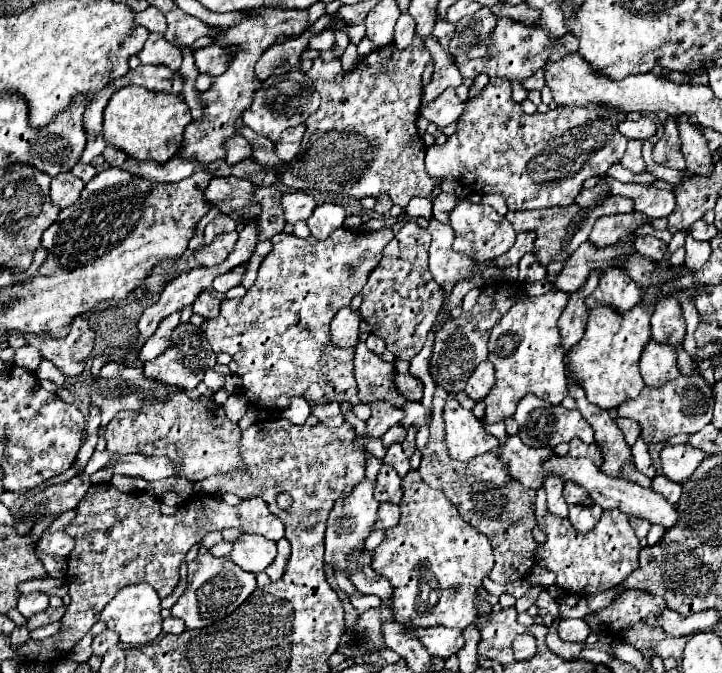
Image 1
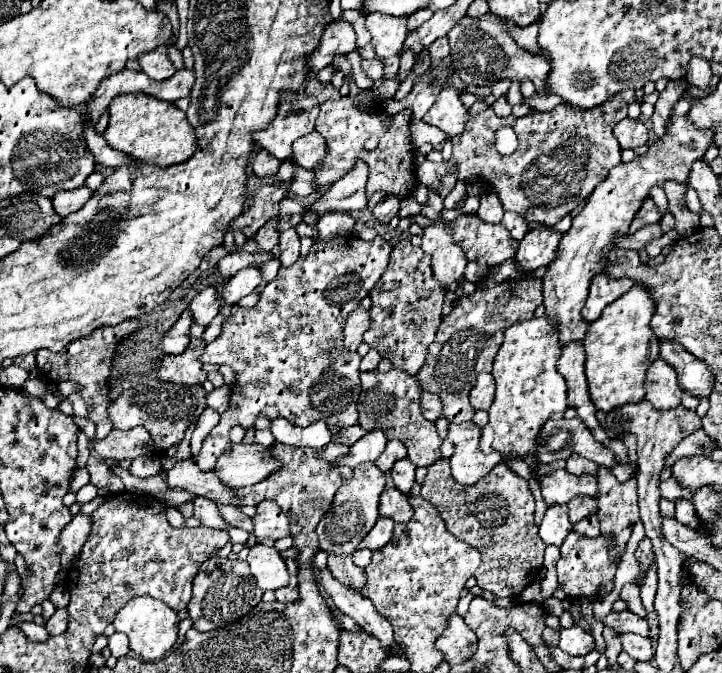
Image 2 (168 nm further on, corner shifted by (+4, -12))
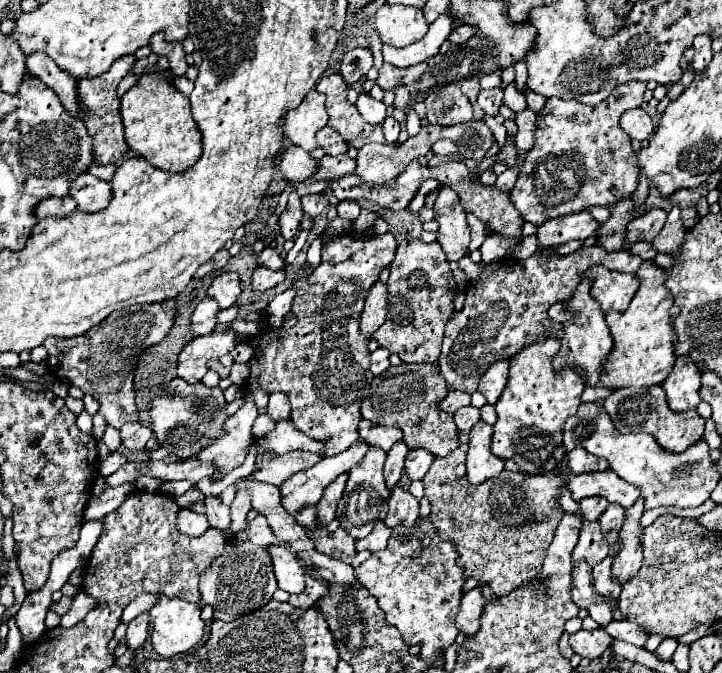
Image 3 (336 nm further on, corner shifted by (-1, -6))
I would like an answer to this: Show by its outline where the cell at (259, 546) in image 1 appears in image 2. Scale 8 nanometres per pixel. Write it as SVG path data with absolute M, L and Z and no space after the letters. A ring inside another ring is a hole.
M255 544L249 550L247 564L261 590L277 590L289 584L285 560L275 548L269 548L265 544Z

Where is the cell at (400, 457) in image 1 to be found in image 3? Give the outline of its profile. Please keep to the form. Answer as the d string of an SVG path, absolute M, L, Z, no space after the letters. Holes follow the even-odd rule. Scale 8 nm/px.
M422 448L410 450L406 456L406 476L410 480L422 480L430 470L432 462L434 462L434 456L428 450L422 450Z

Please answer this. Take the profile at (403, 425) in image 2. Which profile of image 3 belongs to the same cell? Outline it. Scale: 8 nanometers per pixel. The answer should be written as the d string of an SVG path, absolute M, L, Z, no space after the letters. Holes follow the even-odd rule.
M412 364L390 366L384 374L374 376L370 400L362 402L362 418L380 426L398 426L404 432L404 442L408 448L424 448L434 456L448 456L460 446L460 440L454 414L438 408L446 394L448 384L440 378L440 374L426 374L424 366Z

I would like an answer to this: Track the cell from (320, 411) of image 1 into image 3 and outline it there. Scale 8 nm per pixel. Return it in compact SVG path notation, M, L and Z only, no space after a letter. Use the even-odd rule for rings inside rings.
M362 420L360 426L358 426L358 434L360 434L360 440L370 444L370 446L380 446L384 448L386 452L390 450L390 446L394 446L398 440L404 440L404 434L400 428L388 428L388 426L378 426L374 422L368 422L368 420Z

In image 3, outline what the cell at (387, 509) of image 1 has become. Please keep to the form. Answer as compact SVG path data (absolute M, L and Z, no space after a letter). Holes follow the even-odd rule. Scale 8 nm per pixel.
M378 522L378 524L374 526L374 530L372 530L364 540L358 540L358 542L356 542L356 550L368 550L368 552L384 550L390 534L392 534L392 530L390 530L384 522Z

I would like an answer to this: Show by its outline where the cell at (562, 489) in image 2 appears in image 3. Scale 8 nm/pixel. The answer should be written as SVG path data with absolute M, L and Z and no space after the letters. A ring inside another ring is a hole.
M610 468L604 472L592 472L592 474L578 474L578 476L570 474L568 490L572 492L574 500L582 500L586 496L600 496L600 498L606 498L608 502L618 502L624 508L632 506L636 498L642 496L642 490L638 486L624 482Z

